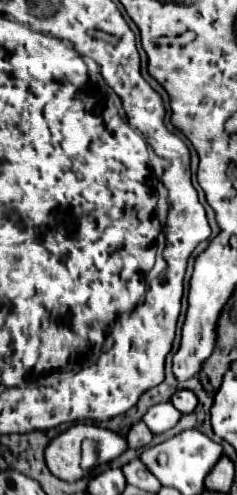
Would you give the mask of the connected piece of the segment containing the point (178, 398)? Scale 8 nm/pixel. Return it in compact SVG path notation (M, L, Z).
M176 391L172 395L172 403L174 407L180 411L180 413L192 413L198 405L198 397L192 393L192 391Z

